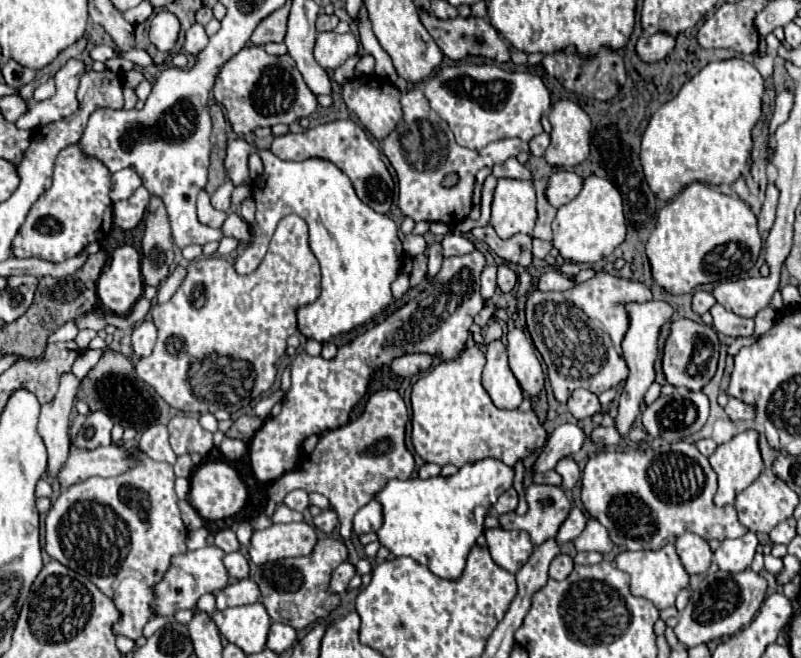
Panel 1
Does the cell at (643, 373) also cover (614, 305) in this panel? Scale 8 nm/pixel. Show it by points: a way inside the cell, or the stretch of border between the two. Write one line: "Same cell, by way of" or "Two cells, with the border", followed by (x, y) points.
Two cells, with the border (625, 381), (627, 375), (629, 375), (629, 368), (623, 359), (621, 349), (623, 337), (629, 328), (629, 316), (625, 307), (627, 303), (634, 302)

